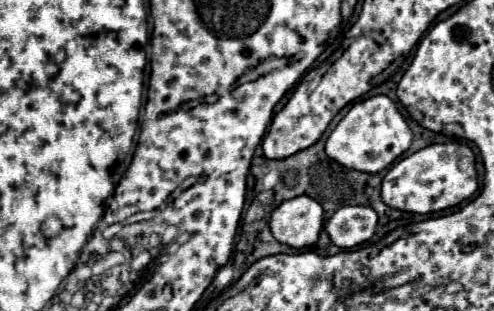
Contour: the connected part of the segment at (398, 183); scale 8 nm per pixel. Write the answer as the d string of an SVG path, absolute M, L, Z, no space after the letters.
M442 143L428 145L410 157L400 159L382 179L382 201L400 211L408 213L438 213L456 207L470 199L478 189L474 153L464 143Z

